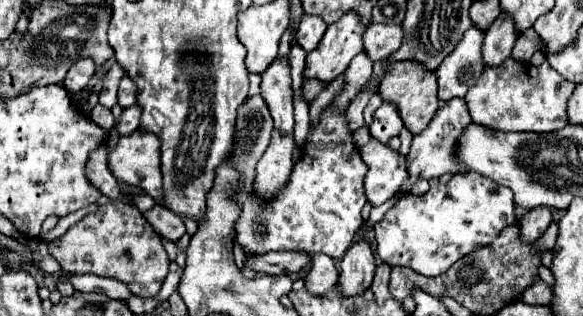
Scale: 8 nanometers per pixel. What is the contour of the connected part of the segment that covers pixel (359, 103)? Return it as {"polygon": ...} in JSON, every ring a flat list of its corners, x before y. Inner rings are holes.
{"polygon":[[371,85,363,95,357,95,351,101,351,105,349,105,347,113,345,113,345,119,347,119,351,131,355,131,355,129,359,129,363,125,363,109,365,109,365,105,367,105,367,101,369,101,373,91,377,91,377,85]]}

